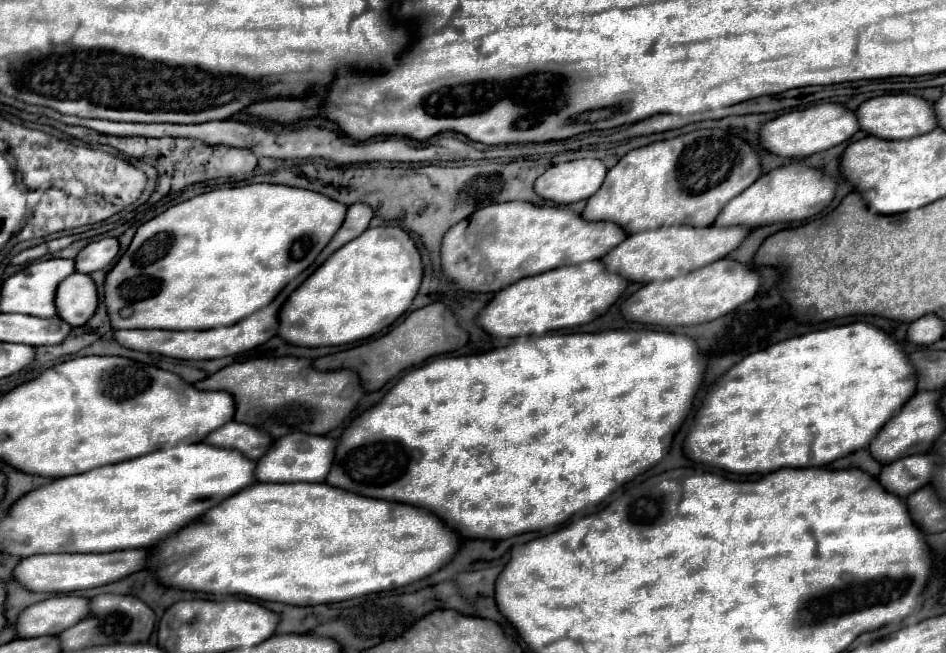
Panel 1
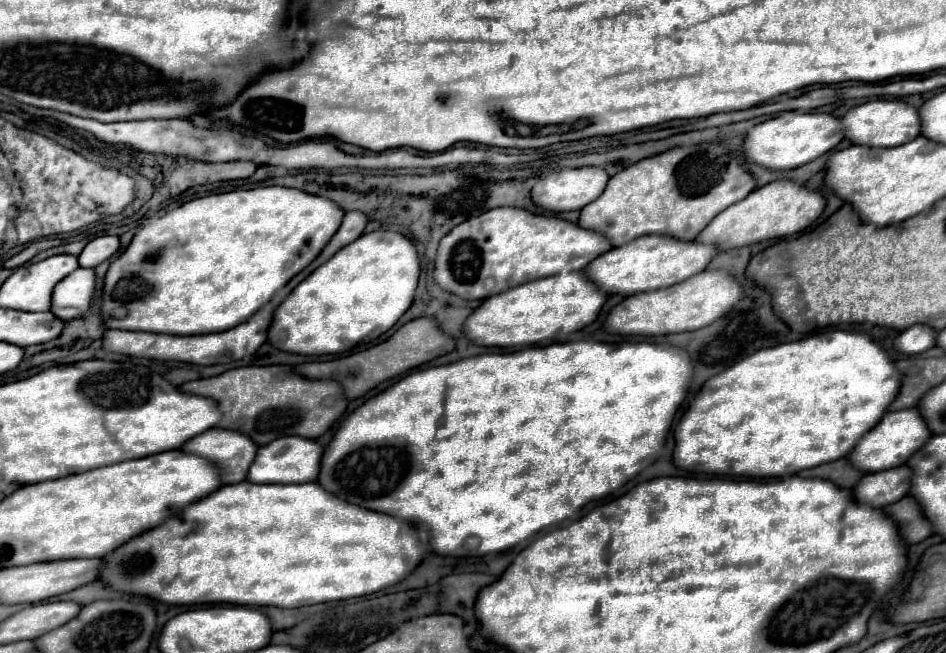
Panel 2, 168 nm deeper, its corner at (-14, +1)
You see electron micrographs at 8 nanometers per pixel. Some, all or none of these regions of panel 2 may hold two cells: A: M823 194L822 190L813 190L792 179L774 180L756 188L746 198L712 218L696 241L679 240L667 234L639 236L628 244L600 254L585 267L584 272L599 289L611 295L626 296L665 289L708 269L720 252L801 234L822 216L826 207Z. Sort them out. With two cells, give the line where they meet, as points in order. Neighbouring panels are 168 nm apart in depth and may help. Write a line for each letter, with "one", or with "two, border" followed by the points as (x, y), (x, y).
A: two, border (696, 241), (704, 244), (714, 244), (721, 251)

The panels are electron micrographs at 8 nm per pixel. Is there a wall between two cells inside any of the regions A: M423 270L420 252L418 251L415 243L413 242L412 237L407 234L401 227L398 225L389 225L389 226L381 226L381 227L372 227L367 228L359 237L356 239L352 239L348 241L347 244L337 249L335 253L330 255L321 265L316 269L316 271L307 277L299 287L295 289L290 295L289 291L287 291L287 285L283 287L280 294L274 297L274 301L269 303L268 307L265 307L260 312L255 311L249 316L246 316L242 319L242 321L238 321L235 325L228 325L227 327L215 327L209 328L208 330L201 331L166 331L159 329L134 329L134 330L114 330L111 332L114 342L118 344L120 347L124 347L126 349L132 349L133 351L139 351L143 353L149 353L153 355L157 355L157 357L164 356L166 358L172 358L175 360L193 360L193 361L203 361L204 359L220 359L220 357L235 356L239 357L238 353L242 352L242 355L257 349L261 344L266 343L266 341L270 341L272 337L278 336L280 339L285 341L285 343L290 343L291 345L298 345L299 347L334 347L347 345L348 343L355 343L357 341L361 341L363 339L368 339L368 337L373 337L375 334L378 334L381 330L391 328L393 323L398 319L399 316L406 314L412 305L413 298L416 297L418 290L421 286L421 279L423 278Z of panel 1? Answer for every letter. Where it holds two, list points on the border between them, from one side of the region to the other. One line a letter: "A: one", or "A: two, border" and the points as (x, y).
A: two, border (289, 295), (277, 313), (277, 334)

